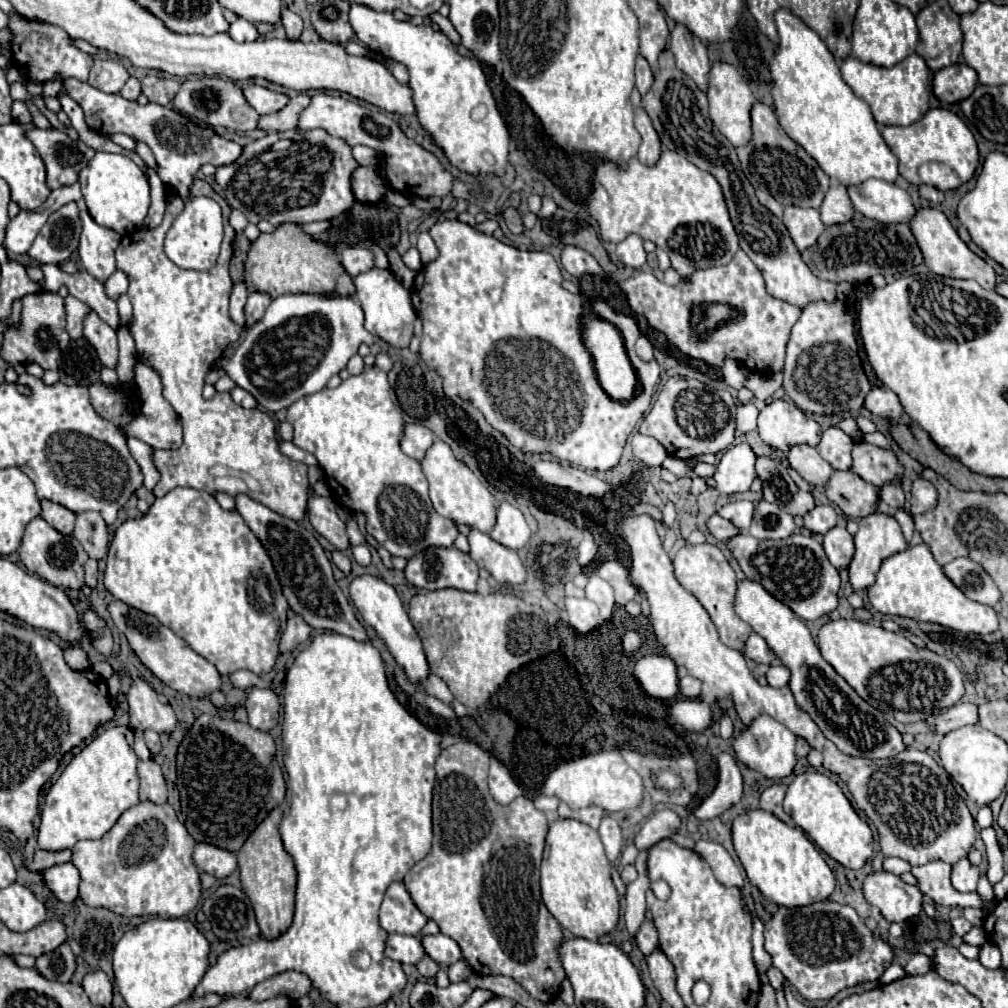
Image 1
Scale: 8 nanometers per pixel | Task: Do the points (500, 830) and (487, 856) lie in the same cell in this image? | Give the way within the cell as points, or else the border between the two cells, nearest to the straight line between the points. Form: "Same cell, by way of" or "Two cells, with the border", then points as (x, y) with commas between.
Same cell, by way of (487, 849)

